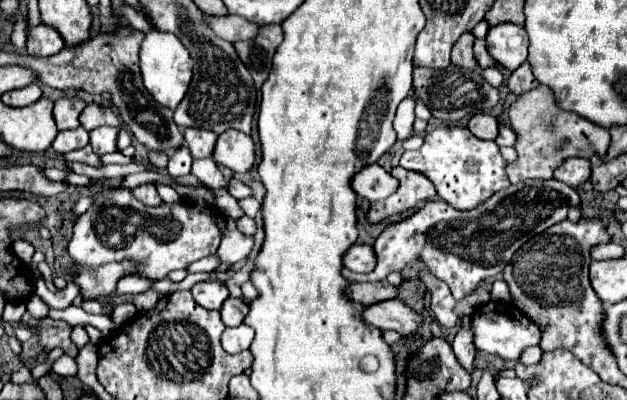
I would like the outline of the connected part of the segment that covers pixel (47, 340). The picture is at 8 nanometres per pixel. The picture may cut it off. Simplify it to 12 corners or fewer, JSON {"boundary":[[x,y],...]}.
{"boundary":[[22,315],[22,323],[36,329],[44,351],[60,347],[70,357],[78,347],[70,339],[72,327],[44,317]]}

